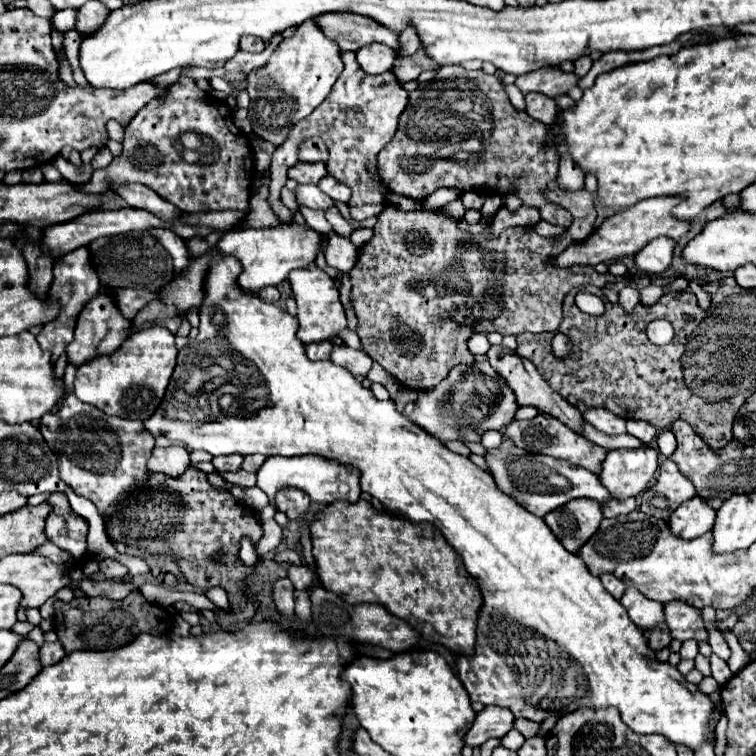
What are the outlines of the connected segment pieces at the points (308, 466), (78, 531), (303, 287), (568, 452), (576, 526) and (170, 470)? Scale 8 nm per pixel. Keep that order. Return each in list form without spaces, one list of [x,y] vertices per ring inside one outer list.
[[[300,455],[293,457],[270,456],[258,471],[258,487],[268,495],[269,502],[274,503],[274,491],[280,487],[296,487],[308,493],[308,497],[316,503],[332,503],[338,499],[356,503],[360,499],[360,471],[344,467],[338,461],[324,459],[320,455]]]
[[[52,493],[48,503],[52,511],[46,519],[46,537],[50,543],[64,551],[70,551],[76,561],[86,559],[86,535],[88,523],[72,511],[64,493]]]
[[[294,269],[288,275],[288,283],[292,287],[296,305],[298,305],[298,337],[302,343],[316,343],[324,339],[332,339],[340,329],[346,327],[346,315],[340,303],[340,293],[336,281],[322,269]]]
[[[540,413],[538,417],[530,419],[530,421],[512,421],[504,431],[502,431],[504,437],[508,437],[516,447],[528,451],[528,453],[540,453],[540,455],[552,455],[556,459],[564,459],[564,461],[570,461],[572,465],[578,465],[578,467],[584,467],[592,473],[600,473],[602,471],[602,463],[604,463],[604,457],[606,457],[606,449],[604,447],[598,447],[594,443],[590,443],[588,439],[576,435],[574,431],[568,431],[568,427],[564,427],[558,419],[552,419],[550,415],[544,415]]]
[[[576,499],[544,517],[546,525],[570,553],[580,551],[580,547],[596,533],[602,519],[600,503],[592,503],[592,499]]]
[[[178,445],[154,447],[152,457],[148,459],[148,471],[172,475],[172,477],[178,477],[180,473],[184,473],[184,469],[188,465],[190,465],[188,451],[184,447],[178,447]]]

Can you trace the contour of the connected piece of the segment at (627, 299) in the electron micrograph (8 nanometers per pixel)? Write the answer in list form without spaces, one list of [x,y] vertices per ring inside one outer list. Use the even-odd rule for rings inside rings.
[[[624,287],[620,291],[620,305],[626,311],[632,311],[632,307],[636,307],[638,301],[640,301],[640,291],[636,287]]]

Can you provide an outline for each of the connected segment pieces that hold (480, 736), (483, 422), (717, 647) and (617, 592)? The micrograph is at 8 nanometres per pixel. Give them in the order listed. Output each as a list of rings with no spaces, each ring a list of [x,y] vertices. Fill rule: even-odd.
[[[484,707],[484,711],[476,715],[476,721],[466,733],[464,743],[470,747],[480,747],[492,737],[502,739],[512,727],[514,727],[512,711],[500,709],[500,707]]]
[[[476,361],[472,365],[462,363],[454,365],[452,371],[438,383],[438,387],[422,391],[408,419],[442,443],[448,441],[480,443],[486,431],[502,431],[514,419],[518,407],[520,405],[516,403],[514,391],[490,367],[490,363]]]
[[[708,629],[708,633],[710,633],[710,647],[712,647],[712,651],[714,651],[718,657],[722,657],[724,661],[728,661],[728,657],[730,657],[730,647],[726,645],[722,633],[716,631],[716,629]]]
[[[604,573],[604,575],[600,575],[600,579],[602,579],[606,591],[608,591],[614,599],[620,599],[620,595],[622,595],[624,589],[626,589],[626,585],[624,585],[620,579],[616,579],[612,573]]]

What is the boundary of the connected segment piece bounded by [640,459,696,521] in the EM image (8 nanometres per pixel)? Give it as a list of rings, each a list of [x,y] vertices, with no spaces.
[[[668,459],[660,465],[656,483],[644,491],[640,509],[652,517],[668,521],[672,511],[676,511],[680,503],[692,499],[694,495],[696,495],[696,489],[692,481],[688,481],[678,471],[678,467]]]

